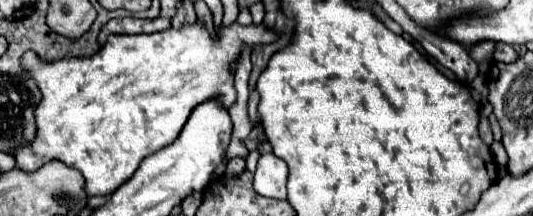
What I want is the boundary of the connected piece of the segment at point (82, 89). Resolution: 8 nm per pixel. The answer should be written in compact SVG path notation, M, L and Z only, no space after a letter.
M202 20L194 24L182 24L178 30L168 28L154 34L112 34L102 50L90 58L64 58L58 62L44 62L34 52L22 56L22 66L38 82L42 92L42 106L36 112L38 134L32 144L18 148L16 166L24 172L38 170L50 160L60 160L70 168L76 168L86 178L88 196L110 196L120 184L130 180L140 166L140 162L160 150L166 144L172 144L180 130L184 128L190 112L206 102L220 100L224 108L230 108L236 102L232 64L240 60L244 46L254 50L256 46L272 44L278 40L278 32L266 28L264 24L230 24L220 26L216 36L208 34Z

